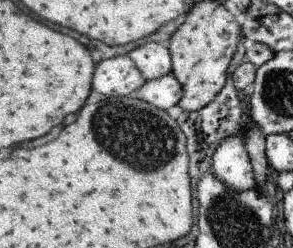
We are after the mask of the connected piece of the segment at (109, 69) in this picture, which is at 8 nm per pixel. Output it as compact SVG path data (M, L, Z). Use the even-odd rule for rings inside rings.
M120 55L99 62L95 70L95 91L107 97L130 96L146 85L142 72L128 55Z

